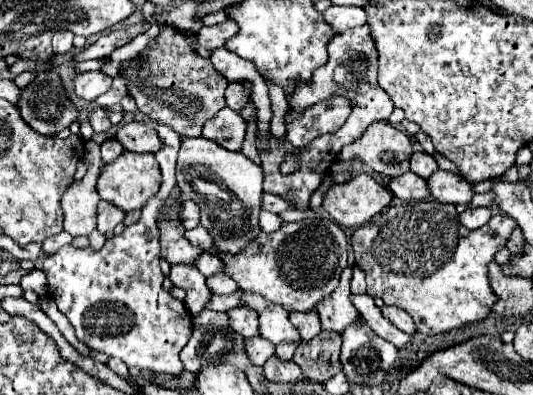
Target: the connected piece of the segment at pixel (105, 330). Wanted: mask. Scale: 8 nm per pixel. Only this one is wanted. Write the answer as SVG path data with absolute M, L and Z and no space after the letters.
M157 125L157 133L163 141L161 151L155 153L157 163L163 173L163 183L161 189L155 197L151 197L145 207L141 209L141 219L127 227L121 235L115 235L107 239L107 243L99 249L93 251L91 247L85 249L75 249L71 245L61 247L57 253L49 255L43 261L43 271L47 275L47 287L49 295L57 303L59 311L71 321L75 327L77 339L85 345L89 345L95 351L105 353L107 357L117 357L121 359L127 367L137 367L137 369L149 369L149 371L159 371L159 373L169 373L169 375L181 375L183 373L183 363L179 359L181 349L187 345L191 331L193 331L193 319L189 311L185 309L183 301L175 299L171 293L163 291L163 271L159 267L161 263L161 233L157 229L157 213L161 211L161 205L165 199L171 195L171 191L177 187L175 181L175 163L177 163L177 151L181 145L181 137L169 129L169 125Z

